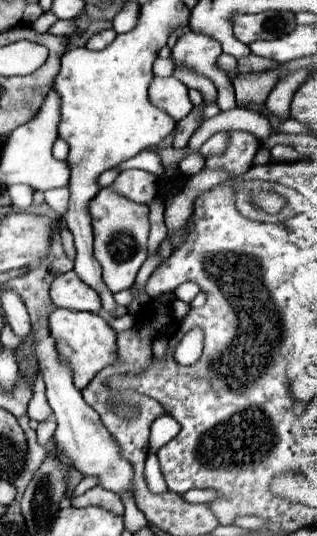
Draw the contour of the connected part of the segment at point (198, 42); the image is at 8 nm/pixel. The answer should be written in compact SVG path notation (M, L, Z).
M187 32L173 46L171 58L173 58L175 66L185 66L185 68L209 78L219 90L217 104L225 112L225 110L235 108L237 104L235 104L233 84L229 84L226 73L216 65L216 59L221 53L220 44L213 38L199 36L195 32Z

